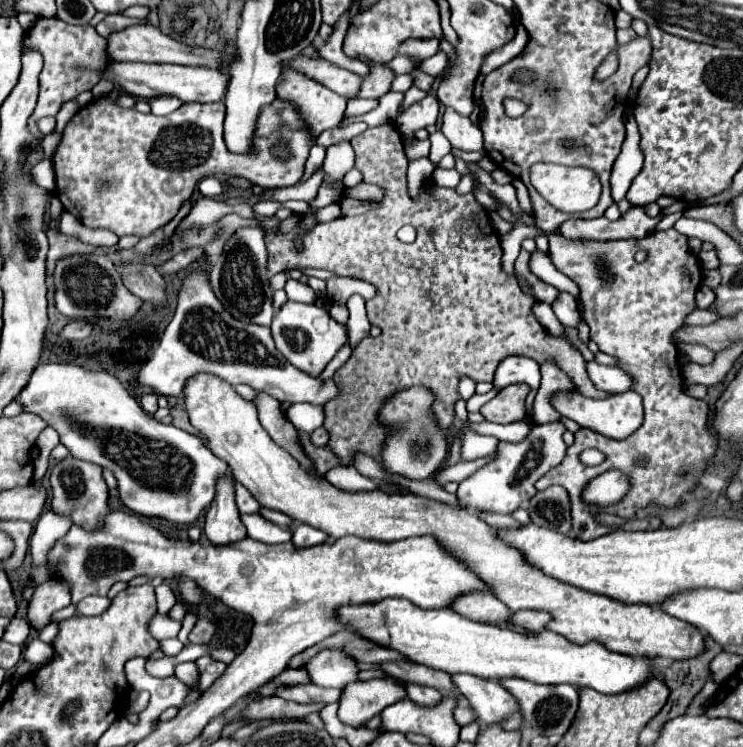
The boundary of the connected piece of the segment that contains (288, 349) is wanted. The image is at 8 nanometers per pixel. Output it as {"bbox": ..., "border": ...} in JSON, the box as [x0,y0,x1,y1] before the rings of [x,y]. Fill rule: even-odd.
{"bbox":[272,302,346,376],"border":[[[286,302],[272,320],[272,338],[276,342],[276,348],[292,366],[296,366],[298,370],[310,376],[320,376],[326,364],[334,358],[338,348],[344,344],[346,328],[342,324],[336,324],[330,318],[330,314],[318,308],[316,304]]]}

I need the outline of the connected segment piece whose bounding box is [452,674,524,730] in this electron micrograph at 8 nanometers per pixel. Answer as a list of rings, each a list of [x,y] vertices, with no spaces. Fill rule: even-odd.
[[[456,674],[452,676],[452,682],[456,686],[456,690],[470,702],[470,706],[476,712],[476,720],[480,722],[480,726],[488,726],[494,722],[500,722],[506,730],[522,730],[524,720],[518,712],[518,704],[516,698],[496,680],[480,680],[476,676],[468,676],[468,674]]]

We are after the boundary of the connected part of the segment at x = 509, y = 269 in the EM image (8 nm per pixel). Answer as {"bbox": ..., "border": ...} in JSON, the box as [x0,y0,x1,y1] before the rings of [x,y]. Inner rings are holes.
{"bbox":[500,224,542,274],"border":[[[516,224],[508,234],[500,236],[500,246],[502,246],[502,268],[506,274],[514,274],[514,258],[518,256],[520,252],[520,242],[524,238],[534,238],[542,234],[542,230],[538,228],[528,228],[528,226],[522,226],[522,224]]]}

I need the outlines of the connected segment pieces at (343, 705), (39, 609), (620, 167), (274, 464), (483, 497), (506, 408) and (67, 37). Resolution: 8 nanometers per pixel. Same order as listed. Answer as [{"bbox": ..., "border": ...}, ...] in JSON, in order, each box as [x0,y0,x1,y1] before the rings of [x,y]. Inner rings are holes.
[{"bbox":[338,678,406,728],"border":[[[372,678],[366,682],[352,682],[344,686],[340,696],[338,718],[354,728],[360,728],[366,720],[376,716],[386,706],[406,696],[406,690],[396,678]]]},{"bbox":[28,580,70,630],"border":[[[48,580],[36,588],[28,602],[28,622],[40,630],[50,622],[52,612],[70,604],[70,590],[62,580]]]},{"bbox":[612,115,644,202],"border":[[[629,115],[625,120],[626,138],[622,145],[622,152],[614,162],[612,168],[612,198],[614,202],[622,200],[632,184],[632,180],[639,174],[644,161],[644,154],[640,150],[640,134],[638,125],[633,115]]]},{"bbox":[184,374,704,660],"border":[[[198,374],[190,378],[186,386],[184,404],[192,426],[206,436],[208,448],[230,466],[234,480],[244,484],[264,508],[274,508],[292,520],[320,528],[330,538],[358,536],[376,542],[398,542],[410,536],[430,534],[448,554],[470,568],[512,612],[548,612],[552,616],[552,624],[546,624],[546,630],[560,632],[574,644],[600,642],[614,652],[670,660],[688,660],[704,652],[704,634],[696,626],[676,620],[658,608],[648,608],[644,604],[620,604],[608,596],[584,592],[580,588],[572,588],[570,584],[560,584],[560,580],[552,580],[552,576],[544,576],[536,566],[522,558],[520,550],[504,544],[494,528],[468,510],[458,510],[444,502],[410,492],[386,494],[382,490],[374,490],[350,494],[334,488],[324,478],[312,478],[286,450],[272,442],[258,422],[256,406],[238,396],[230,384],[210,374]]]},{"bbox":[458,422,566,514],"border":[[[550,422],[550,424],[536,424],[526,440],[518,444],[500,442],[498,446],[498,458],[484,468],[480,468],[476,474],[468,476],[458,486],[458,500],[470,508],[486,510],[486,512],[498,512],[498,514],[510,514],[514,512],[522,502],[530,500],[532,494],[536,494],[536,480],[542,478],[548,470],[558,466],[566,454],[566,444],[562,440],[562,434],[566,432],[566,426],[562,422]]]},{"bbox":[480,384,528,424],"border":[[[510,384],[504,390],[500,390],[490,402],[486,402],[480,408],[480,414],[488,422],[496,424],[512,424],[526,418],[524,412],[524,400],[528,396],[526,384]]]},{"bbox":[24,18,106,140],"border":[[[40,18],[32,30],[26,32],[24,48],[34,48],[44,56],[44,68],[40,72],[40,96],[34,114],[28,120],[28,130],[40,140],[36,120],[44,116],[54,116],[60,104],[76,98],[78,94],[92,90],[100,80],[100,70],[106,66],[106,38],[98,36],[92,26],[70,26],[58,18]]]}]

